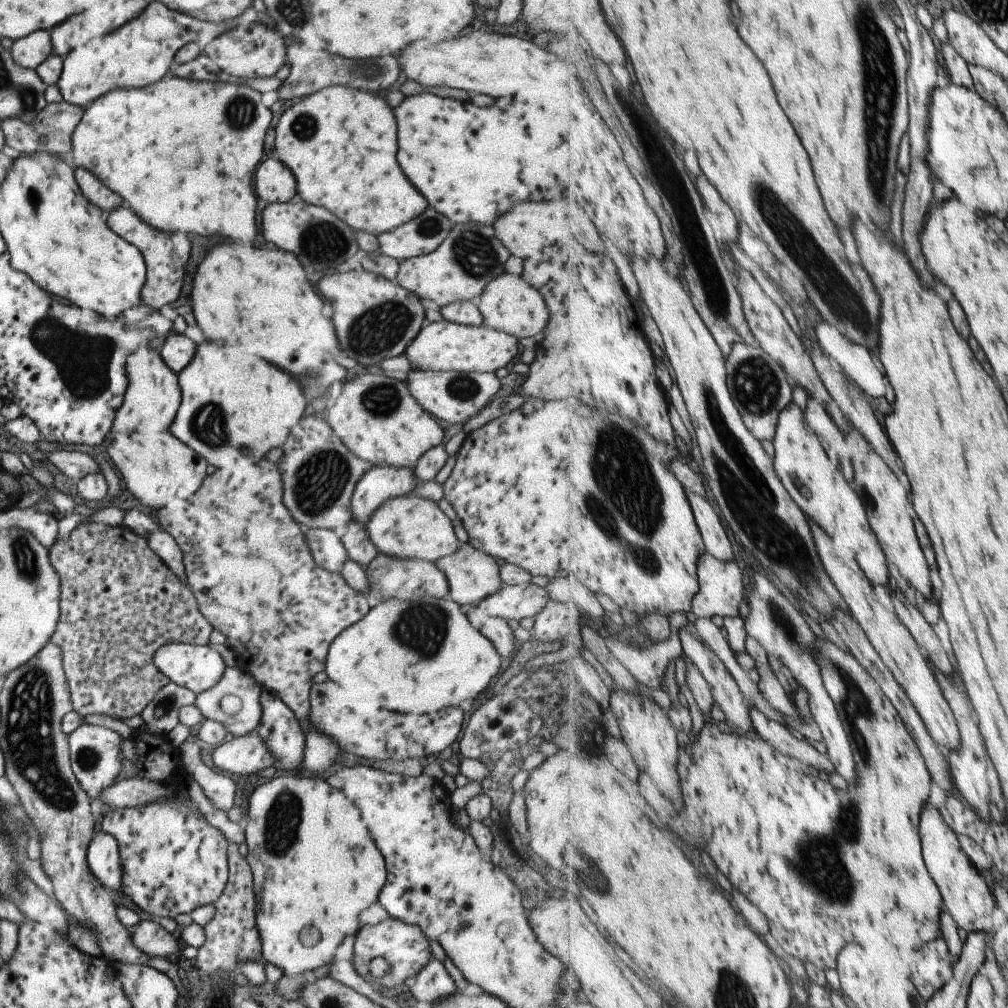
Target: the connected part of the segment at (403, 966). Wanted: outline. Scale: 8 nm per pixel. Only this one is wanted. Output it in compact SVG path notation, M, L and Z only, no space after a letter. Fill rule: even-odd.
M387 917L375 925L362 925L354 934L352 948L353 955L350 959L352 967L365 982L377 988L399 986L409 976L416 975L432 956L428 939L420 928L391 917ZM377 956L387 962L388 971L383 976L374 978L368 973L367 964Z

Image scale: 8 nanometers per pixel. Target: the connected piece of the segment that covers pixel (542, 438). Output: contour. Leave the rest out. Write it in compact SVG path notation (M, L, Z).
M529 398L521 408L508 412L486 423L475 431L466 433L461 448L454 455L454 466L449 477L442 485L443 497L455 511L461 520L470 543L476 550L494 558L501 558L505 563L517 565L528 572L530 576L547 576L554 585L563 581L578 581L587 584L587 591L600 596L611 598L620 608L625 608L638 617L647 616L648 612L657 612L660 615L693 612L693 599L696 599L700 591L700 579L698 576L698 564L706 552L704 537L698 527L692 504L688 500L688 494L684 485L671 470L671 464L675 458L684 455L682 448L666 445L629 417L601 412L593 406L583 404L581 400L535 400Z

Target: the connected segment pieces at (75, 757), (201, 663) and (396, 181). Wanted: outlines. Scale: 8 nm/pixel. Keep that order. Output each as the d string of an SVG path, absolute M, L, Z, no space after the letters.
M81 724L78 728L75 728L69 735L66 736L65 742L67 742L67 752L69 754L69 764L75 780L79 784L81 790L86 793L86 796L91 800L91 813L93 816L93 831L99 831L99 822L101 822L101 816L106 810L97 804L92 802L95 800L97 794L101 794L107 786L113 784L115 776L119 774L121 770L121 738L119 734L102 728L101 726L90 726L89 724Z
M169 642L159 648L152 658L153 665L161 672L168 681L182 688L191 690L197 695L217 684L221 680L221 674L225 672L225 664L221 656L209 648L209 646L199 646L199 644L182 644L181 642Z
M331 86L301 98L281 114L279 122L275 124L275 153L281 164L293 170L297 190L307 204L325 206L349 226L376 235L377 232L399 228L415 216L420 216L427 206L423 196L407 182L395 162L395 130L393 112L381 96L343 86Z

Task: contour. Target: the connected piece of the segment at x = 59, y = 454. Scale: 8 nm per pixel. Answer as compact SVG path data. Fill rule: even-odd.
M59 449L47 452L45 458L62 476L74 482L90 473L101 473L98 464L88 454Z

